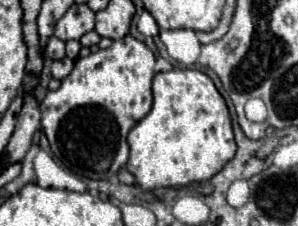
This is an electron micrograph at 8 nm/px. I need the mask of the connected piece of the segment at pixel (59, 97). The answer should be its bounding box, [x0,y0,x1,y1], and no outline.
[40,34,154,180]

